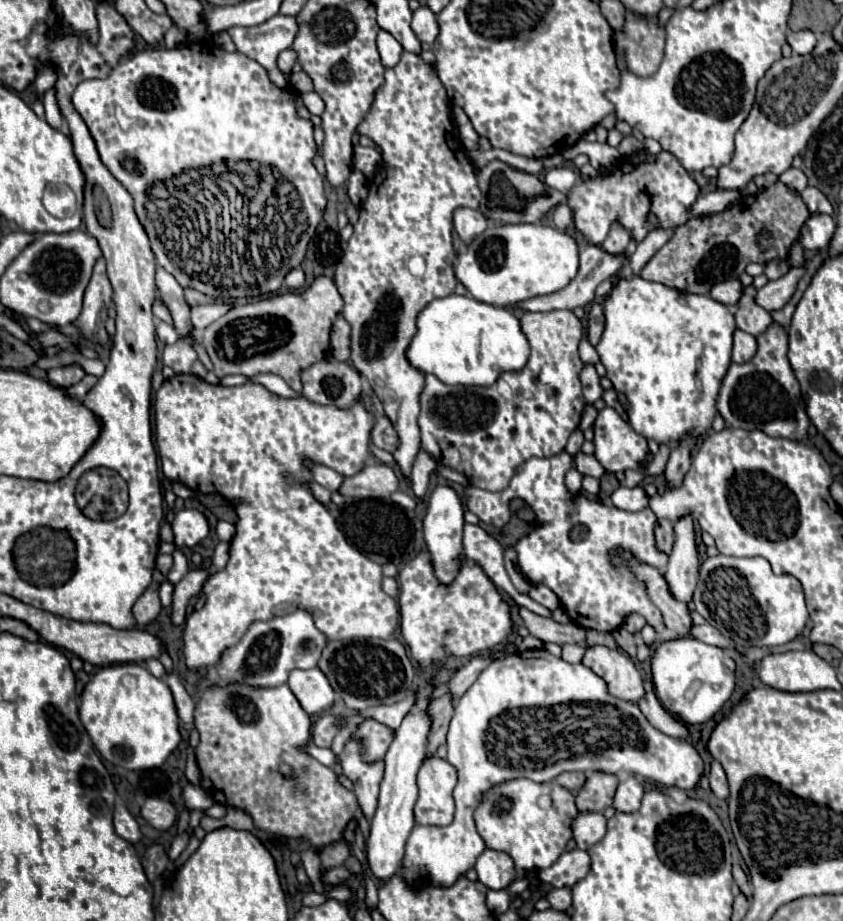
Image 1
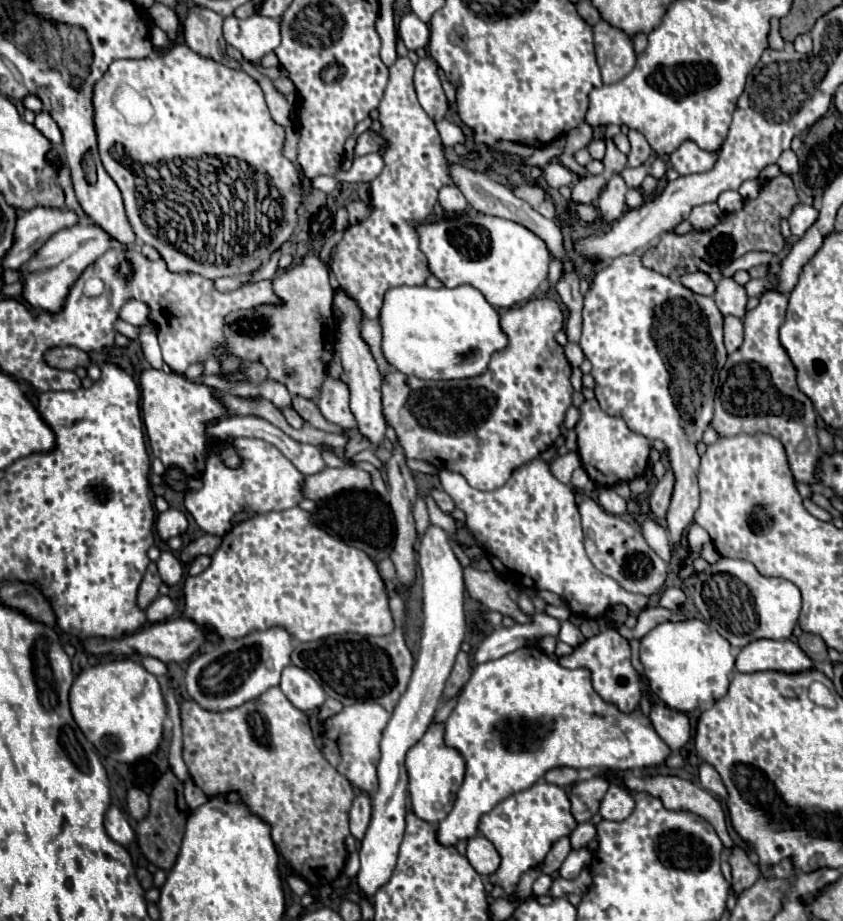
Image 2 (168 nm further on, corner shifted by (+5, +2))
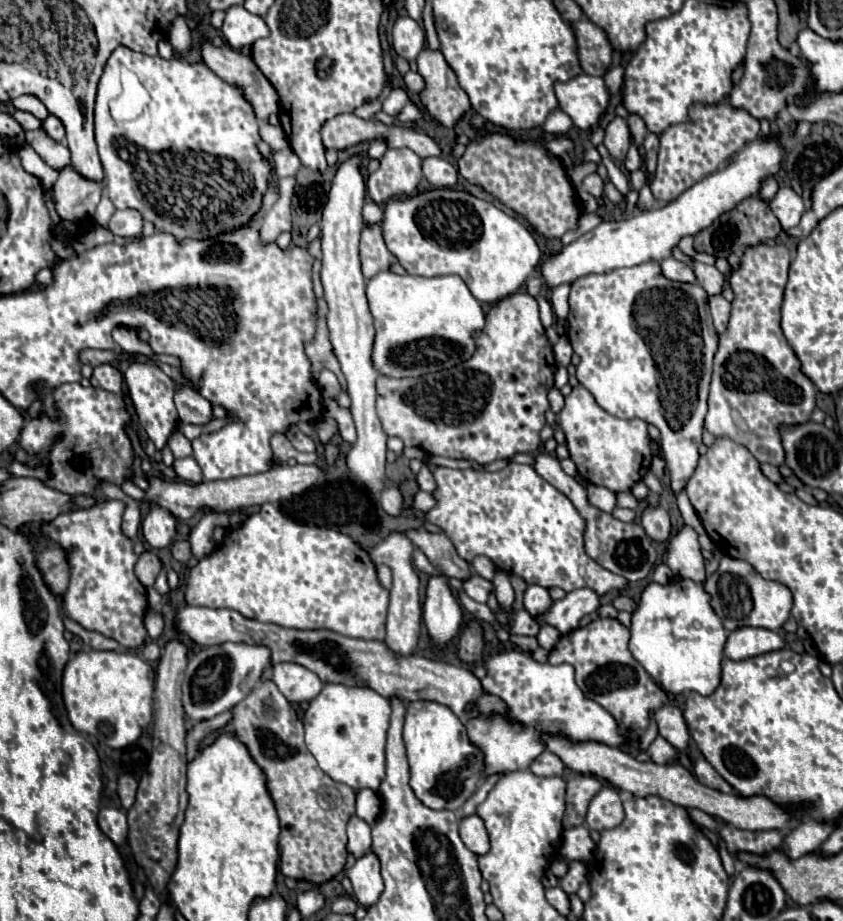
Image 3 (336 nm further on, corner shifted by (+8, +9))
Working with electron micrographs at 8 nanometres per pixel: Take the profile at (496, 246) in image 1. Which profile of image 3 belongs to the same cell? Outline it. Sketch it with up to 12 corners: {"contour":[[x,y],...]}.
{"contour":[[465,190],[385,202],[389,252],[479,302],[539,266],[515,216]]}

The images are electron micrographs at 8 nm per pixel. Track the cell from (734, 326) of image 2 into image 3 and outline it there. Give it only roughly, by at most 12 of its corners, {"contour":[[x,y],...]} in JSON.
{"contour":[[709,296],[709,312],[719,334],[725,332],[731,304]]}

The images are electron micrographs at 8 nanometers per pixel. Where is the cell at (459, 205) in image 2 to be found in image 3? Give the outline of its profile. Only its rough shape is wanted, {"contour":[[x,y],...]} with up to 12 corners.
{"contour":[[443,156],[421,160],[435,188],[453,188],[457,168]]}

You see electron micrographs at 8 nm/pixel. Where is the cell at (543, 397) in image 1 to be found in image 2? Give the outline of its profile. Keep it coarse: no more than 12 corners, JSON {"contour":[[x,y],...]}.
{"contour":[[550,297],[462,381],[390,373],[408,459],[494,491],[560,437],[572,367]]}

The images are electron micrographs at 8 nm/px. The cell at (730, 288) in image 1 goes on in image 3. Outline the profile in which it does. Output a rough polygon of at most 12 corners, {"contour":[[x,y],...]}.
{"contour":[[665,258],[661,272],[669,280],[695,282],[691,266]]}

